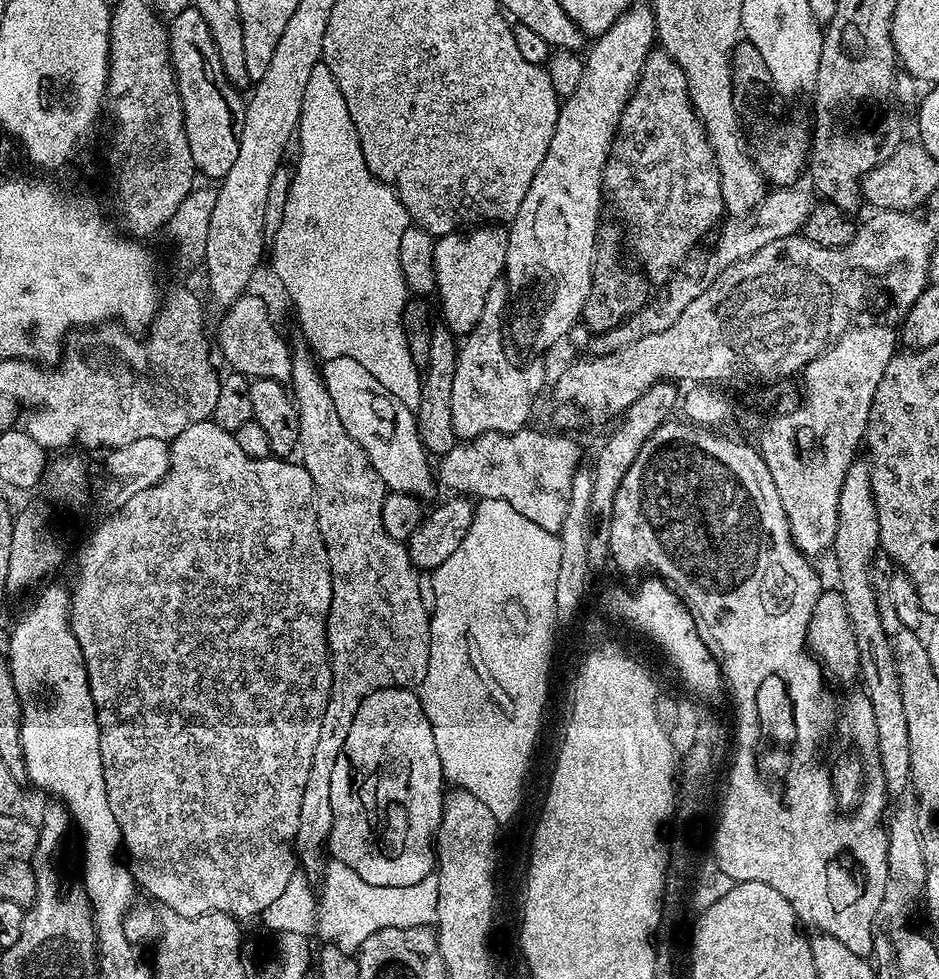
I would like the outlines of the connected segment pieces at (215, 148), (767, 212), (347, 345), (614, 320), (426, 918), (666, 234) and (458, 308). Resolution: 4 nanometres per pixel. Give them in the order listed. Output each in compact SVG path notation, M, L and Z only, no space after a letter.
M190 6L171 17L167 30L172 70L181 96L184 128L193 162L203 175L205 172L214 180L212 182L220 182L229 173L238 155L239 138L237 121L232 121L232 108L220 93L219 86L212 81L214 38L210 38L210 26L206 26L206 18L198 14L196 7Z
M794 186L773 189L765 195L749 216L727 219L719 227L716 242L706 260L706 270L709 275L715 276L722 269L749 257L772 241L782 242L788 236L797 235L803 229L814 207L814 200L798 189Z
M323 62L313 66L307 79L299 138L300 157L294 161L292 192L286 202L282 226L270 241L272 268L289 298L296 303L303 339L313 353L324 360L345 356L366 366L398 402L414 410L420 401L422 372L411 361L403 334L403 308L410 293L402 278L399 249L402 234L410 226L410 217L396 193L377 180L366 166L354 122L350 122L350 110L346 110L346 98L342 98L334 74L330 74Z
M608 222L597 229L596 256L592 266L590 294L583 303L581 323L593 335L604 335L610 329L618 327L626 318L636 313L650 298L648 292L649 279L639 270L628 268L620 264L620 244L622 236L619 230Z
M333 859L323 869L324 889L320 892L320 924L328 928L332 924L331 939L342 950L359 953L362 942L370 938L370 934L378 934L378 930L387 928L423 928L435 925L436 922L436 886L432 882L414 882L414 886L370 886L350 866Z
M617 126L616 132L612 135L612 145L608 151L606 158L606 166L604 167L604 186L603 195L610 203L616 207L616 212L632 227L632 248L636 251L636 256L640 259L639 267L653 281L660 280L664 282L669 279L677 271L675 269L688 256L688 251L707 234L708 231L715 229L721 223L722 217L725 215L724 196L716 192L712 192L712 196L708 196L708 192L700 192L700 156L696 156L696 152L700 152L700 132L696 132L696 128L622 128Z
M505 225L478 226L471 230L457 230L436 240L434 250L434 270L436 299L440 302L443 325L455 336L465 336L472 332L485 309L485 298L489 290L503 275L506 260L506 248L509 245L509 234Z

